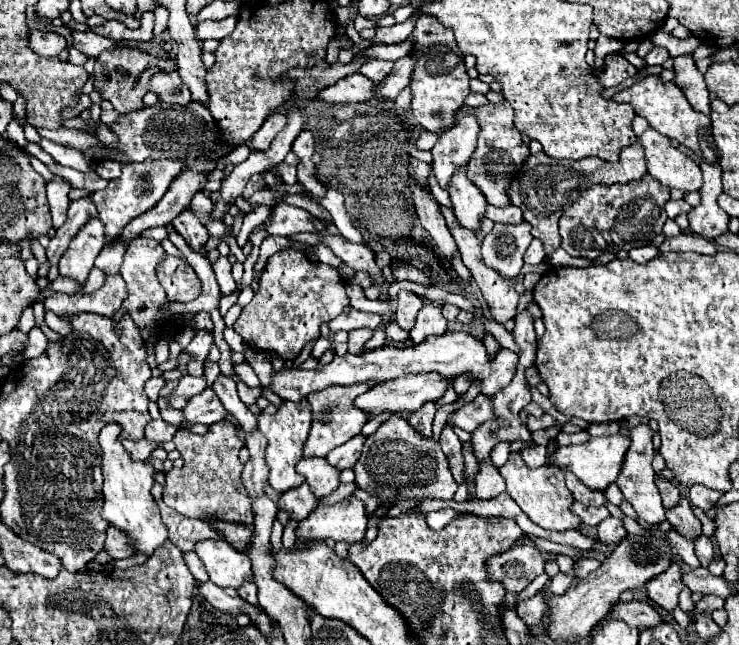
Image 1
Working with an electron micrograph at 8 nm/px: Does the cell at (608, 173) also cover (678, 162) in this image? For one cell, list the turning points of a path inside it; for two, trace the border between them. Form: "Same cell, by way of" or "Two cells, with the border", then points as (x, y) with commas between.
Two cells, with the border (638, 142), (643, 147), (644, 150), (648, 173)

